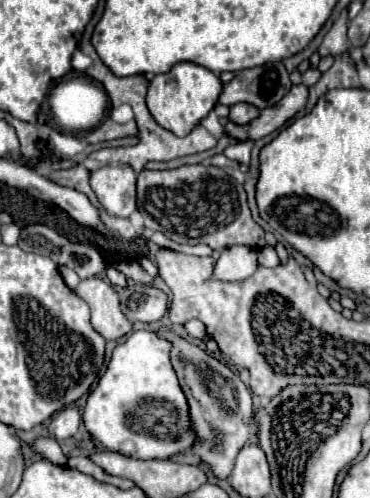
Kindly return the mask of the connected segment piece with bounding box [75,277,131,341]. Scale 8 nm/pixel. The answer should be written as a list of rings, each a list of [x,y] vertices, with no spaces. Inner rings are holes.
[[[99,277],[83,279],[75,293],[91,307],[91,323],[103,339],[115,341],[131,333],[131,321],[123,315],[119,295],[111,283]]]

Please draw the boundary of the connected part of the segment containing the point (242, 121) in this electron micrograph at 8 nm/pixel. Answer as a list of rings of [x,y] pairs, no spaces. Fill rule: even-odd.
[[[237,103],[231,107],[231,115],[229,121],[235,121],[235,125],[247,125],[247,121],[253,121],[255,117],[259,117],[259,109],[247,103]]]

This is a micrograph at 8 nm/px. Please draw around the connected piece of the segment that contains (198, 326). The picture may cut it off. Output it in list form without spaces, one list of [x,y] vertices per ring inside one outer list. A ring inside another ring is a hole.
[[[193,319],[193,321],[187,321],[187,323],[185,323],[185,329],[187,329],[187,333],[189,333],[191,337],[195,337],[195,339],[203,339],[203,337],[207,335],[207,331],[205,331],[205,325],[203,325],[201,321],[197,321],[197,319]]]

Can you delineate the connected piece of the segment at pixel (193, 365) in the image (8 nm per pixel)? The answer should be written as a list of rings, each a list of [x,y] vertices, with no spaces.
[[[159,327],[155,333],[157,337],[163,337],[171,343],[171,363],[187,395],[191,407],[191,423],[197,433],[193,453],[199,453],[201,459],[211,465],[213,473],[225,479],[233,471],[233,463],[239,449],[247,441],[253,441],[257,437],[257,429],[249,425],[249,417],[253,417],[251,389],[233,371],[229,371],[227,365],[211,357],[195,343],[173,333],[169,327]]]

